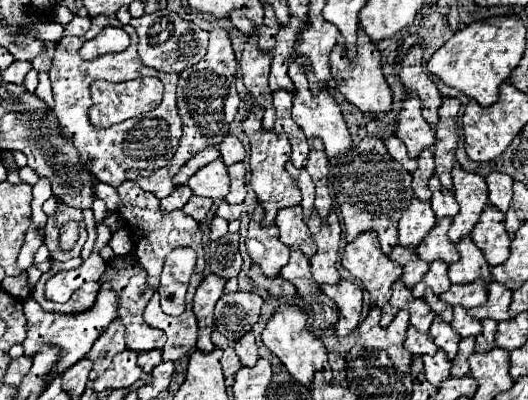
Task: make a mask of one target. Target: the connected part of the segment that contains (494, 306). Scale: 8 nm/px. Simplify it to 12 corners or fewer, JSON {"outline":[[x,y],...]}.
{"outline":[[492,282],[488,302],[468,310],[484,320],[508,320],[512,292]]}

